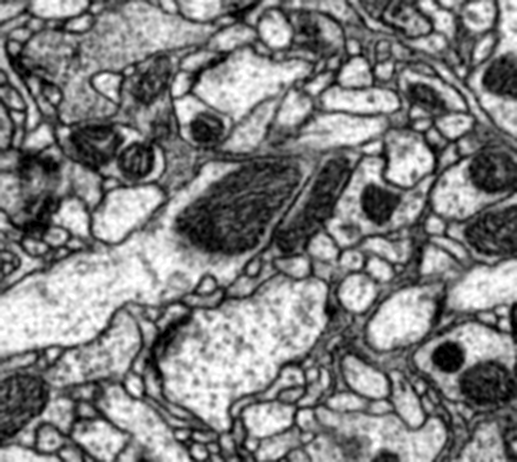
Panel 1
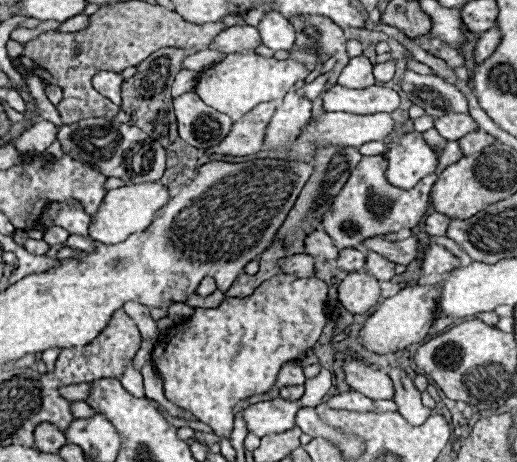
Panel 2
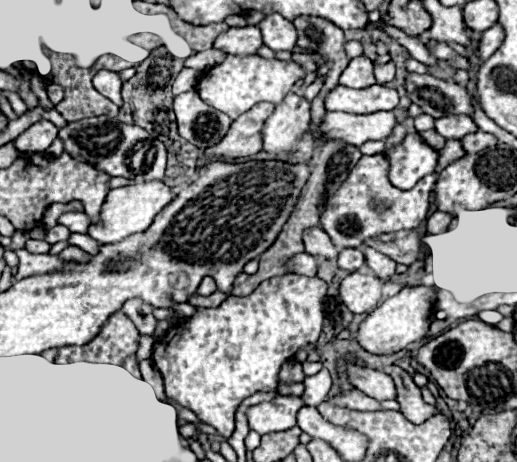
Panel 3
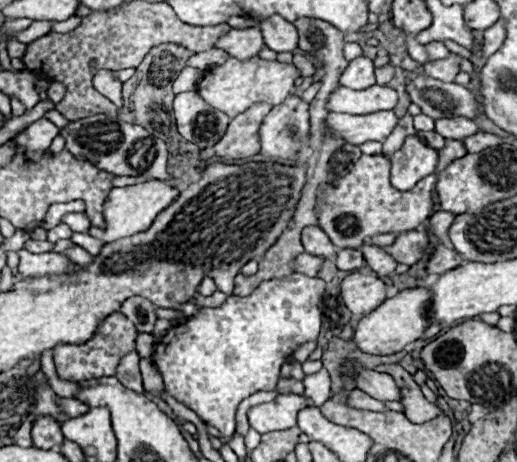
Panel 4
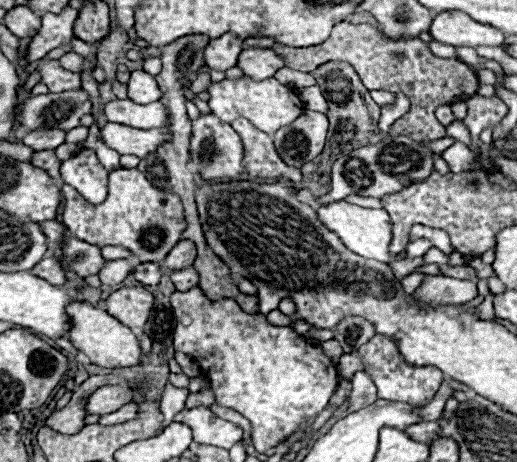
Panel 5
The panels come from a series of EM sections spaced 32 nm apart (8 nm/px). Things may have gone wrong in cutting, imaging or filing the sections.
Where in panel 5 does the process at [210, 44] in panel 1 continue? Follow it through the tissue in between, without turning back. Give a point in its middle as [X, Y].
[258, 64]

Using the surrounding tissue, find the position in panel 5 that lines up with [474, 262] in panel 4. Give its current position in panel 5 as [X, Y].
[21, 271]

